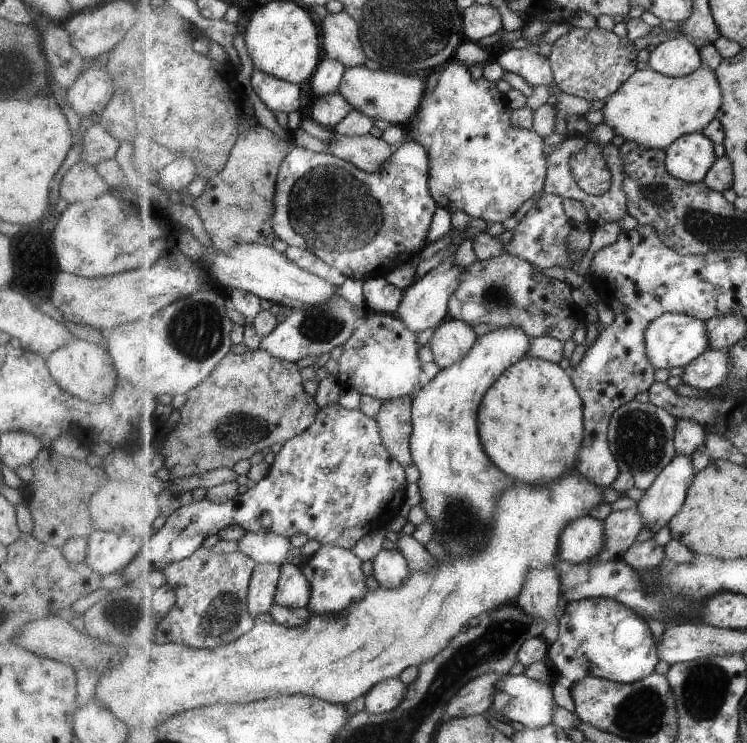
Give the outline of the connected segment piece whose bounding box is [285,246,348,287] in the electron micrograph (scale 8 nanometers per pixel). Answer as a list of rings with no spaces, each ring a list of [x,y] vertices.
[[[289,246],[285,253],[302,269],[308,270],[317,276],[336,284],[338,287],[347,280],[348,276],[345,276],[345,273],[342,270],[327,264],[327,262],[322,258],[319,258],[313,251],[302,249],[301,247]]]

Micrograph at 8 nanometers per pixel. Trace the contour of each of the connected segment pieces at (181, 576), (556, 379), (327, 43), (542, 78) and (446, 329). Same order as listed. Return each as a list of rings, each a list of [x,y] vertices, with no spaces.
[[[199,547],[189,558],[170,564],[161,572],[177,591],[177,602],[153,631],[153,642],[177,643],[196,649],[217,648],[240,639],[257,624],[248,609],[248,594],[256,560],[241,551],[212,554]]]
[[[525,355],[489,388],[478,419],[485,452],[509,476],[541,486],[576,468],[585,438],[583,400],[565,363]]]
[[[341,10],[338,13],[328,13],[322,24],[322,46],[325,47],[325,54],[329,59],[342,62],[346,67],[356,67],[365,64],[368,56],[365,54],[361,37],[360,24],[347,11]]]
[[[513,47],[504,53],[500,53],[495,57],[498,64],[508,72],[513,72],[521,76],[529,86],[539,86],[543,84],[545,87],[555,84],[555,73],[552,62],[549,57],[539,54],[539,52],[531,51],[531,49],[513,49]]]
[[[447,317],[436,326],[429,340],[434,352],[433,361],[441,369],[453,366],[469,354],[477,339],[472,324]]]

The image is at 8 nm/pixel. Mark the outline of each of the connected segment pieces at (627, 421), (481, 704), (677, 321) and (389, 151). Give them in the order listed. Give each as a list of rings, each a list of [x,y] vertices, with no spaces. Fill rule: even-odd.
[[[650,400],[647,403],[631,402],[620,406],[610,420],[607,438],[611,450],[620,464],[621,472],[631,473],[636,480],[636,488],[647,491],[656,478],[669,466],[678,454],[676,430],[678,418],[668,410],[658,407]]]
[[[487,673],[469,681],[448,702],[443,720],[483,714],[490,710],[495,700],[497,683],[505,675]]]
[[[665,313],[656,318],[648,326],[645,342],[646,351],[656,369],[687,367],[692,360],[711,348],[707,321],[681,313]]]
[[[331,130],[334,137],[323,143],[328,152],[340,159],[352,162],[357,168],[365,172],[374,173],[381,167],[387,166],[387,162],[398,150],[385,142],[383,137],[376,138],[373,134],[345,136]]]

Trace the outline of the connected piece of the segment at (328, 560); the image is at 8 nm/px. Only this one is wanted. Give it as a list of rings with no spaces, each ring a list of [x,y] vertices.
[[[320,545],[319,550],[301,568],[312,584],[312,595],[307,607],[313,615],[330,615],[344,611],[365,598],[369,592],[367,576],[363,572],[363,560],[351,549],[337,545]]]

